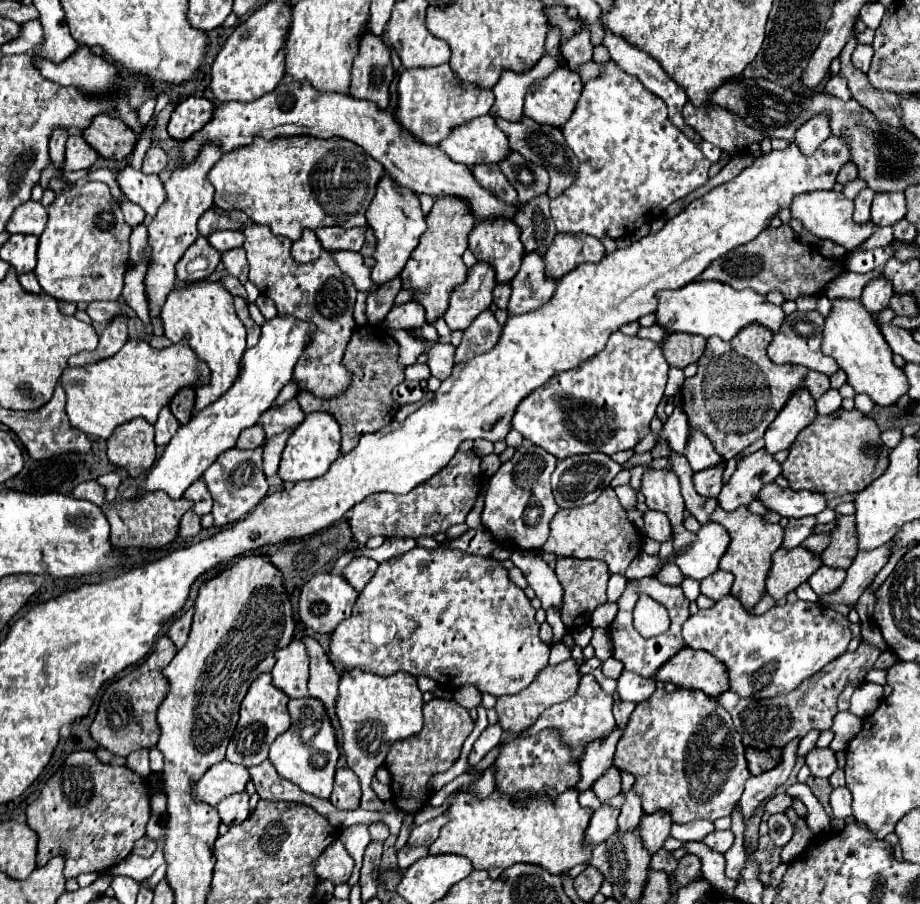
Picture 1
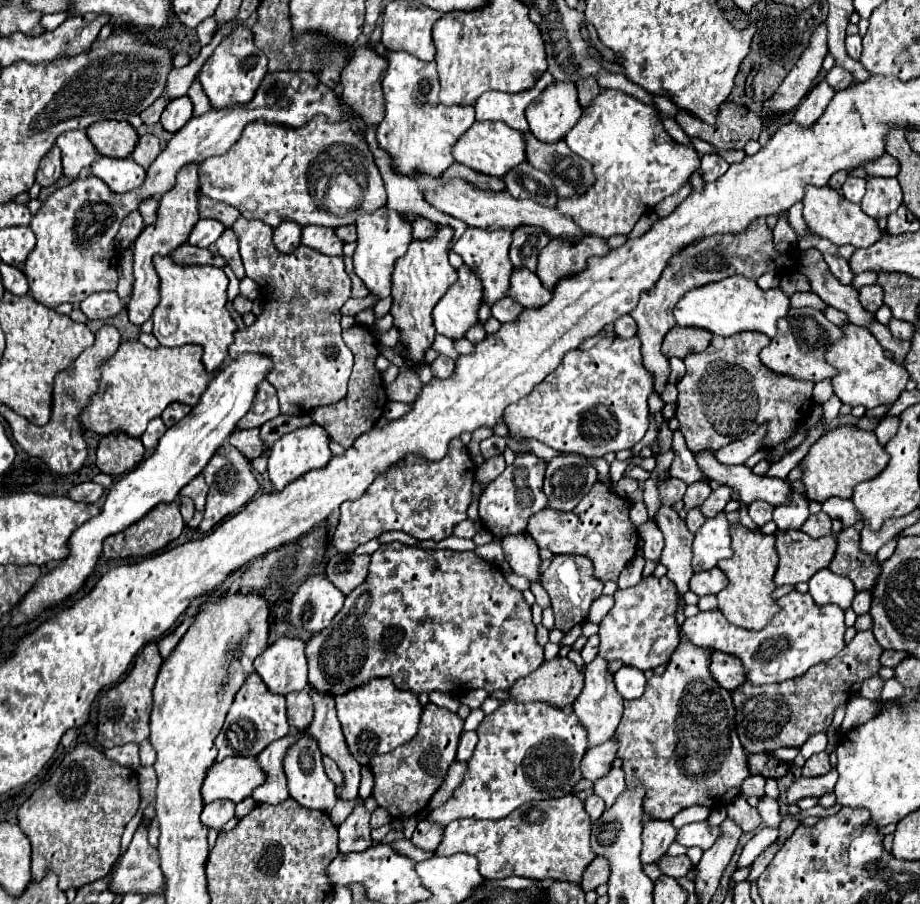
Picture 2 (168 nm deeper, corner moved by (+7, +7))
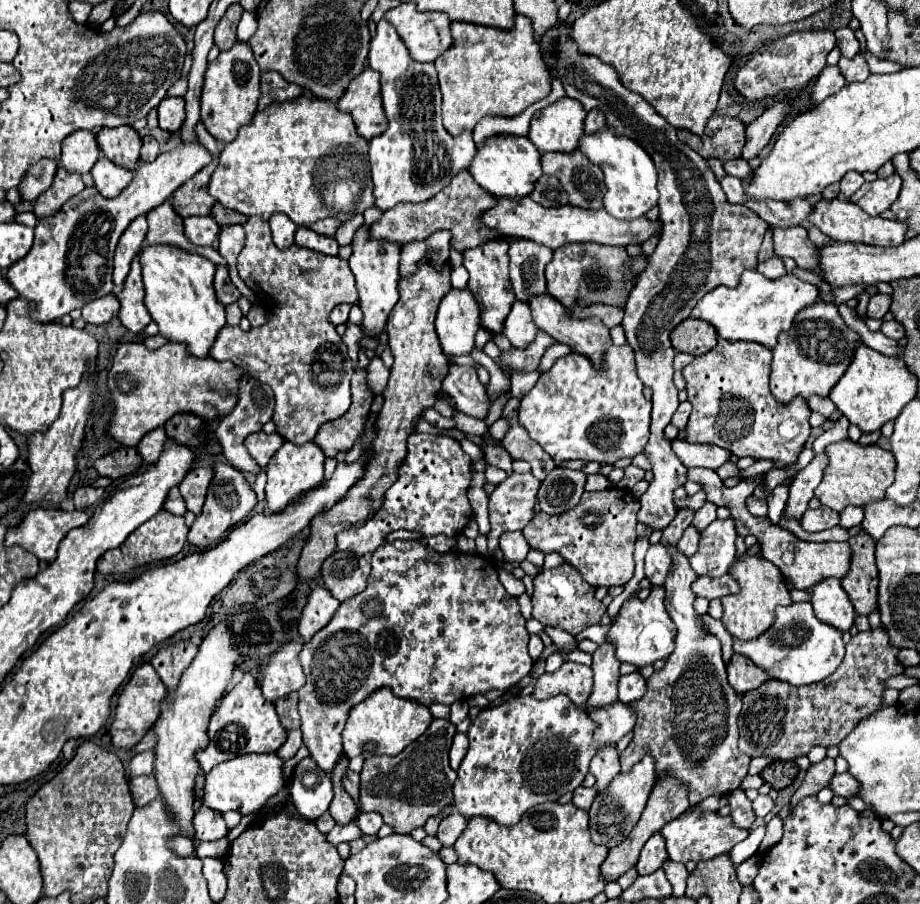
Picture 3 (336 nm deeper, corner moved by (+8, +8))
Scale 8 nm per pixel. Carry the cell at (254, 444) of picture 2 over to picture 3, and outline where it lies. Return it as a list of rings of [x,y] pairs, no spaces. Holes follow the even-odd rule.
[[[258,431],[258,433],[252,433],[246,439],[246,449],[258,461],[260,467],[266,467],[268,461],[270,461],[270,457],[282,447],[282,443],[284,443],[284,439],[278,433],[266,435],[264,431]]]

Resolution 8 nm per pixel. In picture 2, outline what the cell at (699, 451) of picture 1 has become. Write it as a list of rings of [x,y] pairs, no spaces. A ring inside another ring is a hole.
[[[709,448],[695,452],[695,460],[709,480],[717,480],[729,488],[737,488],[743,504],[751,504],[755,500],[769,502],[771,506],[789,504],[791,484],[781,478],[757,476],[747,466],[725,466],[713,456],[713,450]]]

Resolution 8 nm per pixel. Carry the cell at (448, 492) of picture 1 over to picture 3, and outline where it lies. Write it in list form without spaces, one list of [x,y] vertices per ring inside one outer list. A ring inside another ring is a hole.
[[[412,433],[408,437],[408,455],[398,471],[398,481],[386,491],[384,503],[374,517],[360,527],[350,527],[338,535],[338,549],[354,551],[356,555],[374,553],[386,543],[386,535],[398,529],[416,529],[426,537],[462,533],[472,519],[472,507],[466,497],[470,485],[470,457],[452,437]]]

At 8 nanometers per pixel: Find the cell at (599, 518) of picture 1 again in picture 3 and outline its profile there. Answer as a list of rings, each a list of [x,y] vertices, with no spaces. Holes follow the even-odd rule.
[[[612,487],[612,489],[604,489],[604,491],[594,491],[594,493],[584,493],[582,495],[582,499],[580,499],[580,503],[572,509],[572,511],[566,511],[564,515],[546,515],[546,513],[538,513],[528,525],[526,525],[526,529],[522,531],[524,533],[524,537],[526,537],[526,541],[530,543],[530,547],[532,549],[538,549],[538,551],[542,551],[542,553],[558,553],[558,555],[562,555],[564,557],[564,561],[566,563],[570,563],[572,567],[576,567],[582,575],[584,575],[584,581],[588,581],[592,587],[612,587],[612,585],[626,585],[630,579],[632,579],[632,575],[634,575],[634,543],[636,543],[636,513],[638,513],[638,509],[640,509],[640,501],[638,499],[634,499],[632,497],[632,493],[628,491],[628,489],[618,489],[618,487]]]

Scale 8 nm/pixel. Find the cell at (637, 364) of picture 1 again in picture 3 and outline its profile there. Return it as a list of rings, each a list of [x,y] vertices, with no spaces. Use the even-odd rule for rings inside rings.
[[[628,345],[608,349],[608,367],[596,371],[584,355],[570,353],[560,357],[550,371],[542,373],[538,383],[530,393],[520,399],[518,423],[528,431],[528,435],[554,459],[556,465],[564,461],[596,461],[596,463],[616,463],[622,457],[636,457],[644,451],[650,437],[650,409],[642,395],[642,381],[636,375],[634,353]]]

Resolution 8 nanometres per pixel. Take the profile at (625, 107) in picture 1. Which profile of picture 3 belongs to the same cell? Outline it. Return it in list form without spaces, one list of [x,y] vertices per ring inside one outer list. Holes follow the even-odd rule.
[[[610,127],[600,129],[594,135],[584,135],[580,141],[580,151],[604,171],[608,193],[604,195],[604,209],[616,219],[636,219],[648,213],[658,203],[656,189],[656,167],[650,155],[632,139],[616,137]]]

